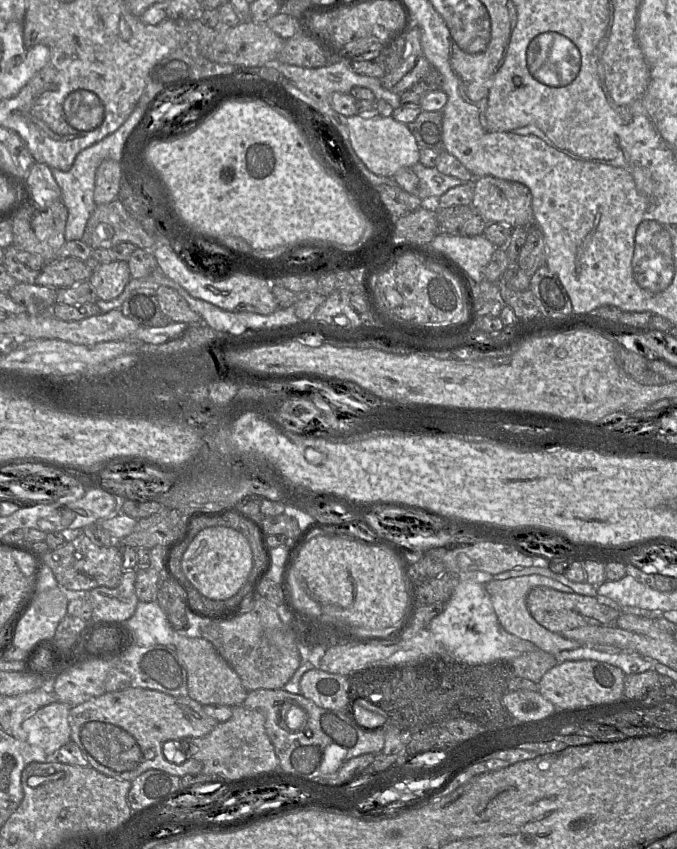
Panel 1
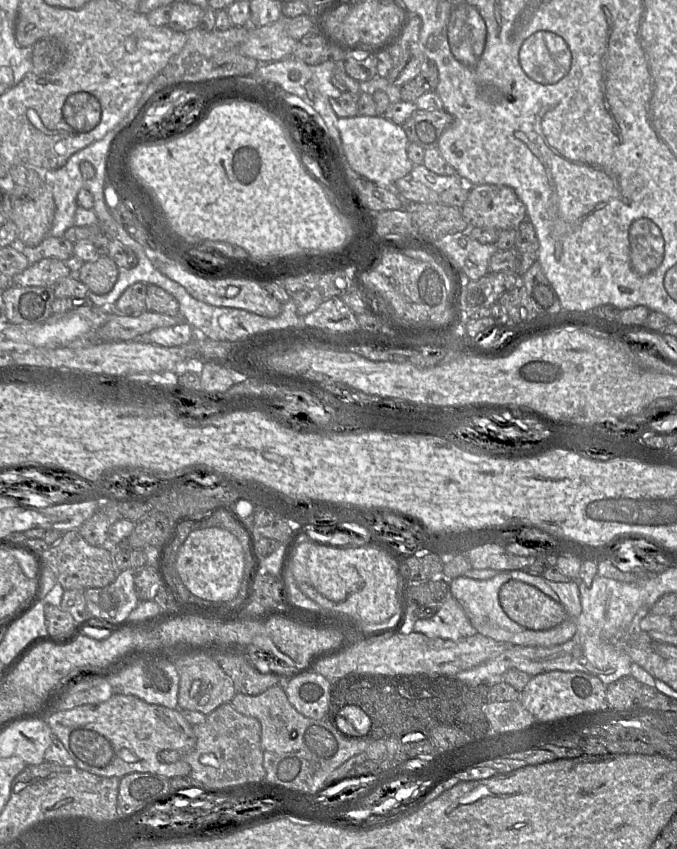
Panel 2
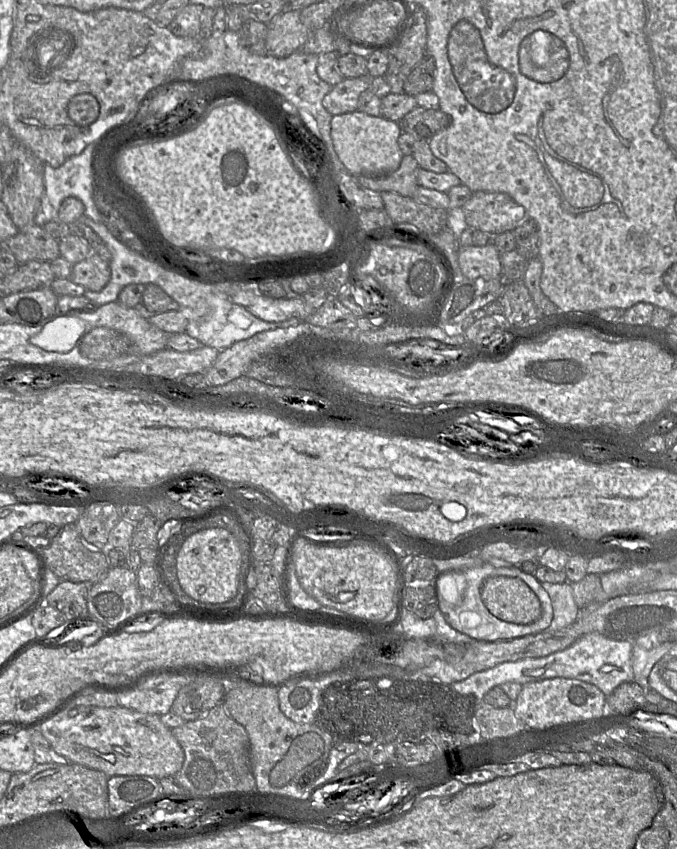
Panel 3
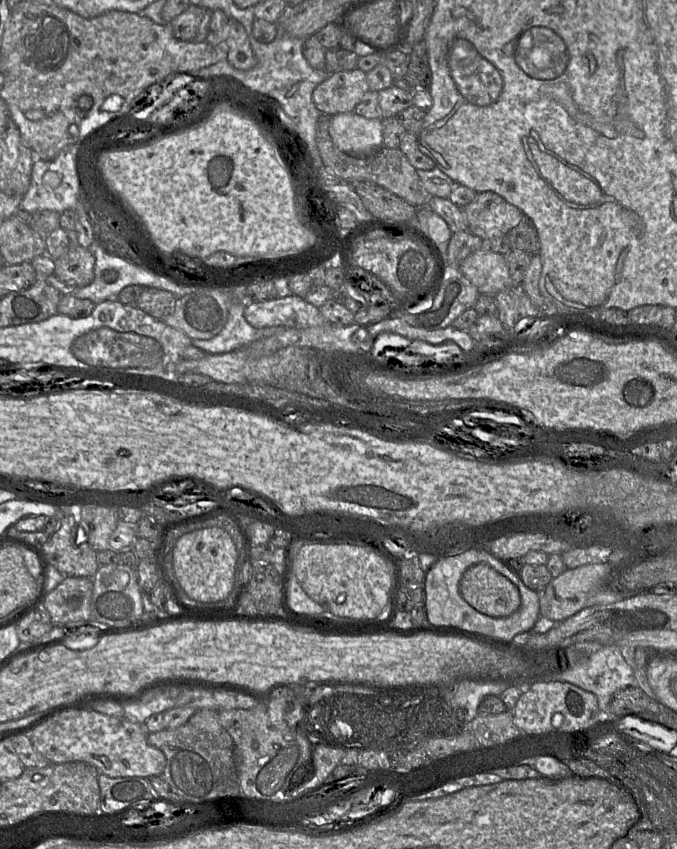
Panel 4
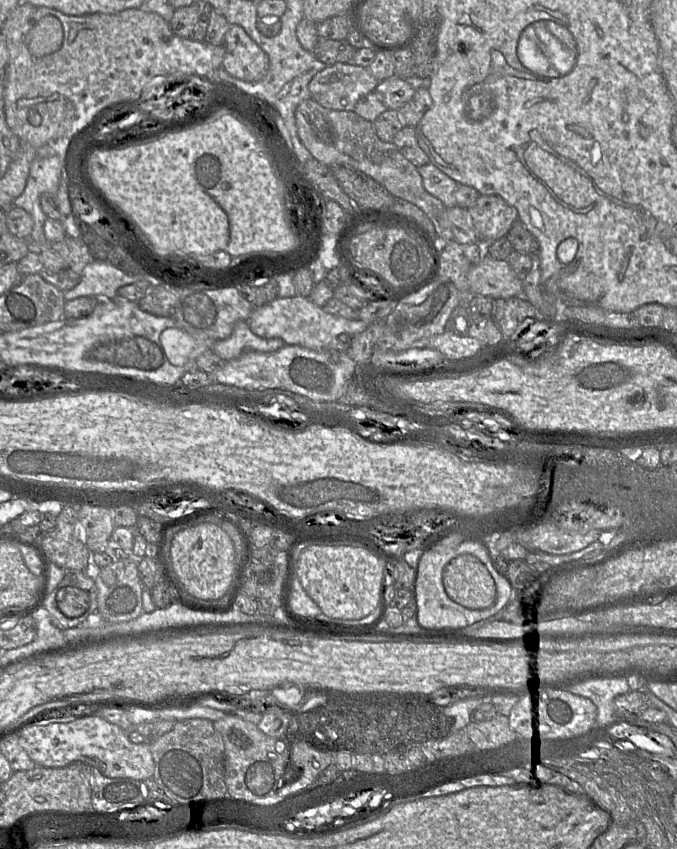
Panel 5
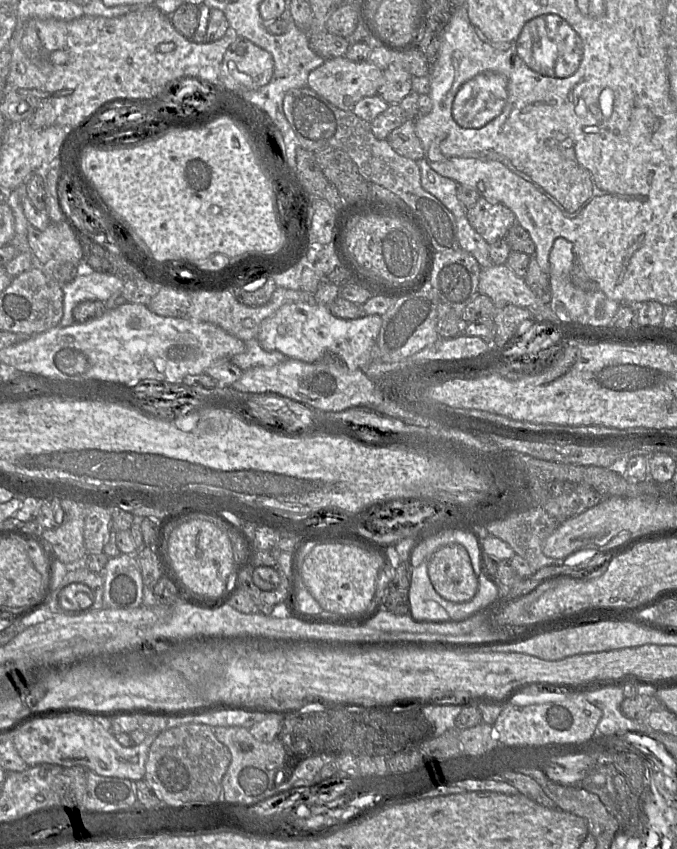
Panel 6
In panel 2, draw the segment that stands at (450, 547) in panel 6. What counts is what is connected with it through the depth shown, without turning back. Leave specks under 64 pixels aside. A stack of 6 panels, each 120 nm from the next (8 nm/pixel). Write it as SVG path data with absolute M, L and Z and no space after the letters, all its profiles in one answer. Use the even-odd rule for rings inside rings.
M519 580L502 585L499 603L511 620L530 630L548 630L567 619L567 611L560 602Z

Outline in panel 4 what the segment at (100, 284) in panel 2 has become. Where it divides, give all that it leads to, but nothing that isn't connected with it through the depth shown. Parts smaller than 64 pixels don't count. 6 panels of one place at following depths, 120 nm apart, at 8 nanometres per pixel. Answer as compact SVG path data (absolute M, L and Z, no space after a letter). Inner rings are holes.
M79 245L54 260L54 275L58 278L78 287L86 286L93 281L95 258L90 250Z

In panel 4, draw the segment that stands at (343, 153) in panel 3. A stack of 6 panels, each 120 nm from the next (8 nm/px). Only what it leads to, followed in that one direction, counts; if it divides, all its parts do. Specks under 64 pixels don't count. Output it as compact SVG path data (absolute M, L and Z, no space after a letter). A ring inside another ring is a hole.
M352 113L336 114L330 118L329 134L334 145L351 156L368 156L383 147L382 120L367 119Z

